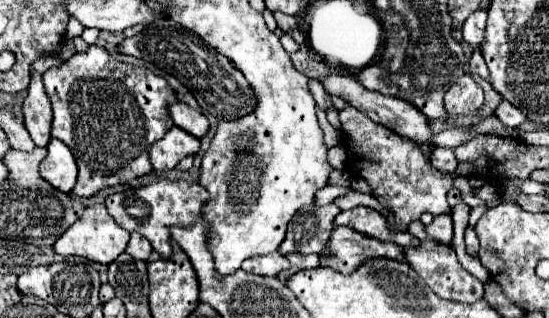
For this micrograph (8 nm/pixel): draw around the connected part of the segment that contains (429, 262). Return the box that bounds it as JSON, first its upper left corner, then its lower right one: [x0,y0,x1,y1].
[405,242,483,302]

